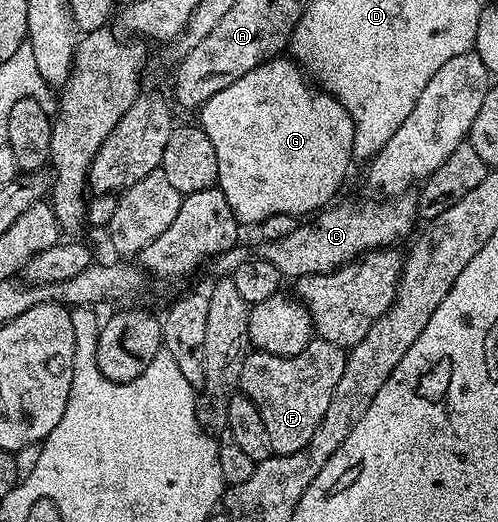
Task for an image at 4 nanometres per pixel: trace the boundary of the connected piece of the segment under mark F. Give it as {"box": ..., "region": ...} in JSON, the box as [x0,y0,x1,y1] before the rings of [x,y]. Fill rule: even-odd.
{"box":[239,337,345,454],"region":[[[316,337],[303,353],[295,353],[291,357],[256,349],[246,355],[239,391],[255,401],[255,409],[259,409],[263,425],[267,425],[273,454],[299,453],[299,449],[311,441],[315,429],[319,429],[319,421],[323,421],[323,413],[327,413],[331,393],[335,393],[335,385],[339,385],[339,377],[343,377],[345,356],[342,348]]]}

